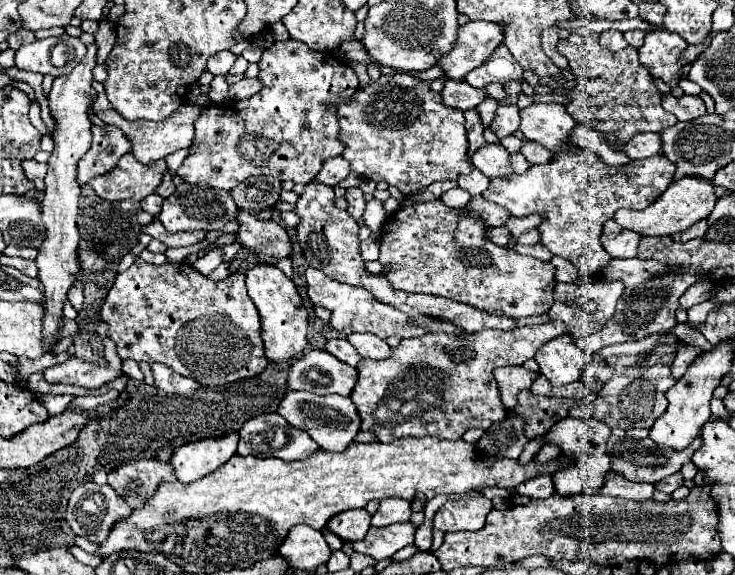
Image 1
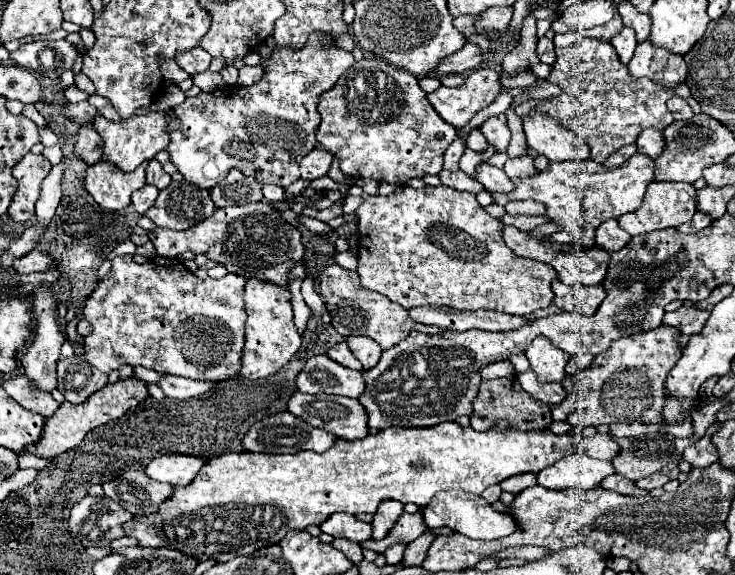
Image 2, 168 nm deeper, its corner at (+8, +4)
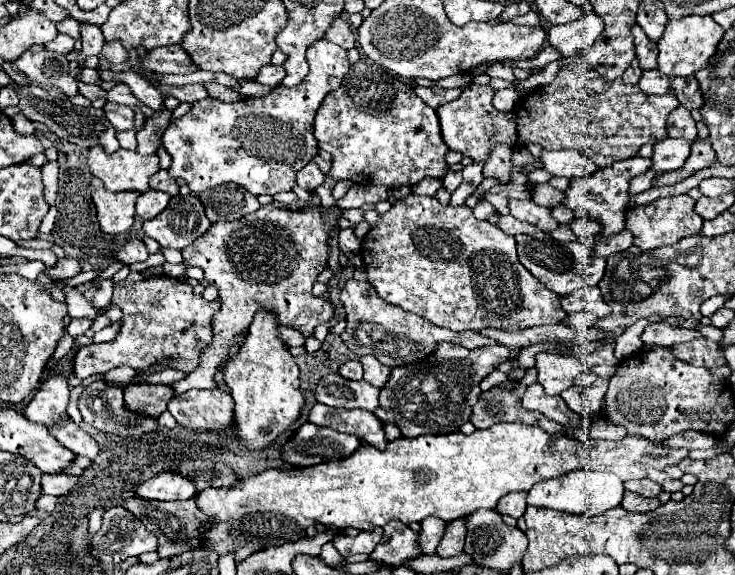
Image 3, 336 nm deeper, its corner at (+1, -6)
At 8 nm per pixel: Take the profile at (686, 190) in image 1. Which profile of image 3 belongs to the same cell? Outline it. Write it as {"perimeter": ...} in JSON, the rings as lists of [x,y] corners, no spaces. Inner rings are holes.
{"perimeter":[[[687,194],[673,196],[673,198],[659,198],[647,206],[637,206],[627,210],[625,214],[625,228],[633,234],[633,244],[641,250],[653,250],[665,244],[675,244],[685,236],[697,236],[703,226],[703,218],[693,210],[695,200]]]}

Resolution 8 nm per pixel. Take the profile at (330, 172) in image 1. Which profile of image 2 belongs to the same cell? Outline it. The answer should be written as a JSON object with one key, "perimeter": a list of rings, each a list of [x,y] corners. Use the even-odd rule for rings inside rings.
{"perimeter":[[[312,150],[310,154],[306,154],[300,162],[300,174],[304,180],[316,180],[316,178],[324,178],[328,176],[330,164],[332,164],[334,156],[326,150]]]}

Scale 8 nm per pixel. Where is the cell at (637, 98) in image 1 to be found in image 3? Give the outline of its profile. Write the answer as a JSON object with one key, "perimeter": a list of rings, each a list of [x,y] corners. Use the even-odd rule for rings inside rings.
{"perimeter":[[[561,60],[551,62],[541,72],[531,74],[527,80],[515,80],[515,90],[529,90],[529,92],[519,96],[519,100],[515,102],[511,112],[499,112],[491,104],[491,98],[495,94],[495,90],[491,86],[469,84],[457,100],[447,102],[441,108],[437,108],[441,138],[447,144],[447,148],[455,150],[455,152],[461,152],[463,156],[471,158],[473,162],[487,162],[489,152],[497,144],[507,144],[509,148],[513,148],[513,146],[519,146],[519,148],[523,146],[525,148],[527,144],[539,144],[543,150],[575,148],[581,154],[585,154],[587,158],[591,158],[597,166],[605,168],[605,166],[611,166],[617,160],[637,156],[639,148],[643,144],[647,144],[649,140],[667,138],[667,130],[665,130],[667,116],[669,116],[671,110],[675,110],[679,106],[679,100],[673,94],[647,96],[647,94],[641,92],[639,86],[625,86],[621,80],[607,82],[597,72],[589,72],[589,70],[583,72],[579,66],[561,68],[561,70],[559,70],[559,66],[561,66]]]}

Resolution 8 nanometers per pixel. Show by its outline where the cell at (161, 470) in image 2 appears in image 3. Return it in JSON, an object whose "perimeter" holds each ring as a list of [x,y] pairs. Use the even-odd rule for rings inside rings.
{"perimeter":[[[161,472],[139,484],[135,496],[143,500],[187,500],[195,496],[195,484],[179,474]]]}

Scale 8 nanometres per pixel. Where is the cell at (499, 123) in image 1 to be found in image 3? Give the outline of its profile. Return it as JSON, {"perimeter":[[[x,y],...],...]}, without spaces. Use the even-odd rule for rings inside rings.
{"perimeter":[[[503,144],[495,146],[489,160],[483,166],[485,178],[497,178],[499,184],[511,182],[511,148],[505,148]]]}

